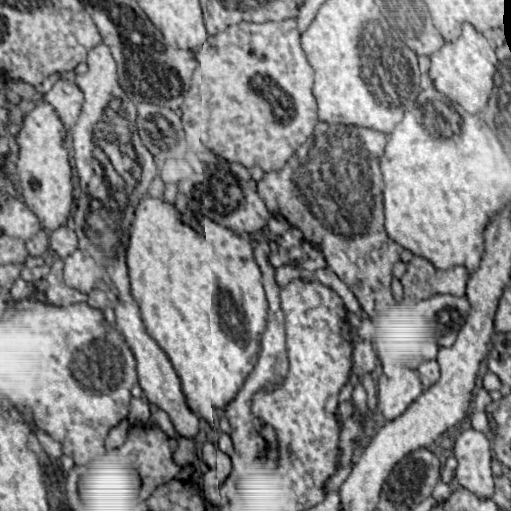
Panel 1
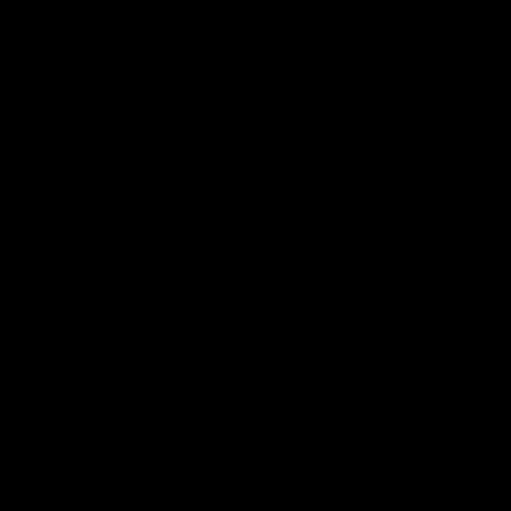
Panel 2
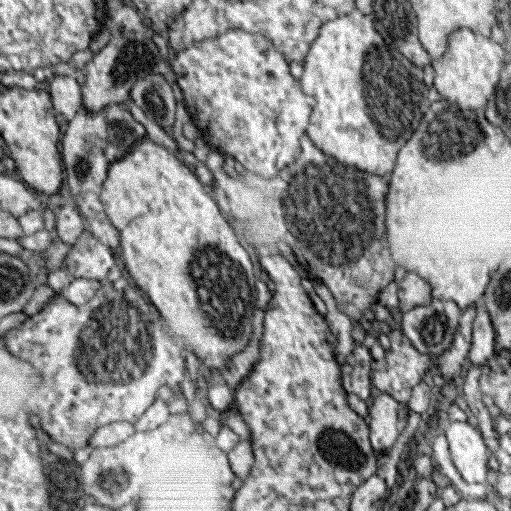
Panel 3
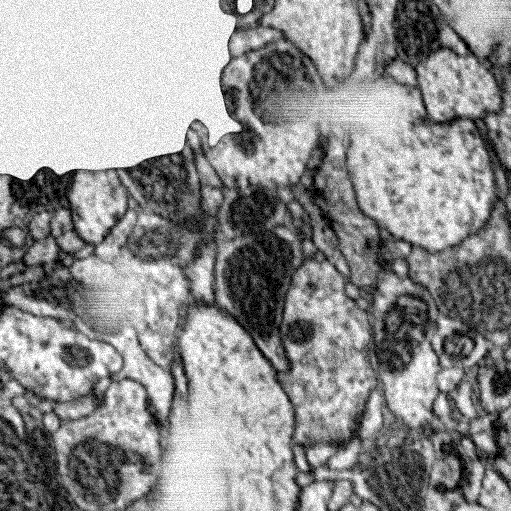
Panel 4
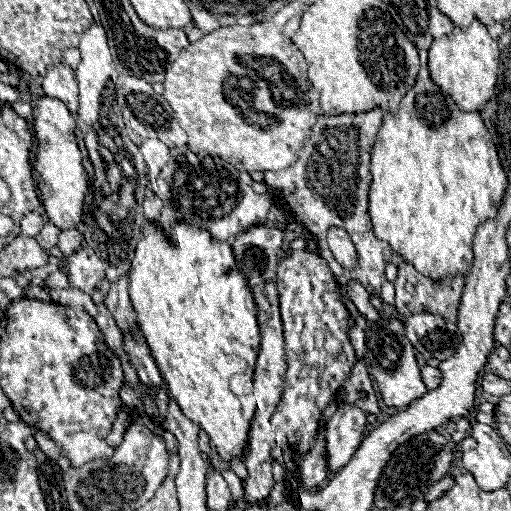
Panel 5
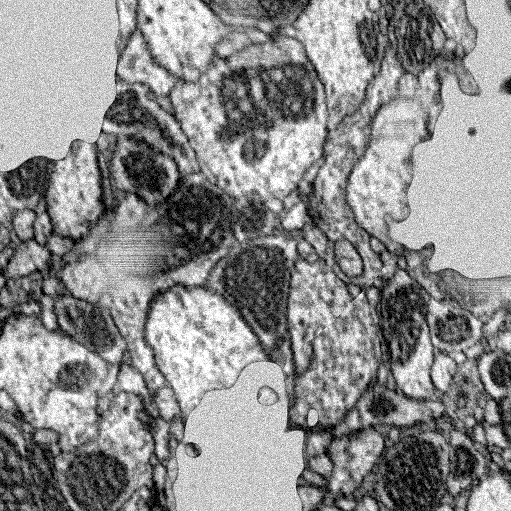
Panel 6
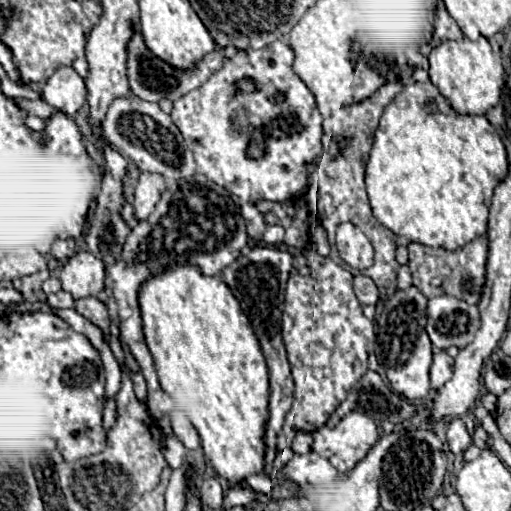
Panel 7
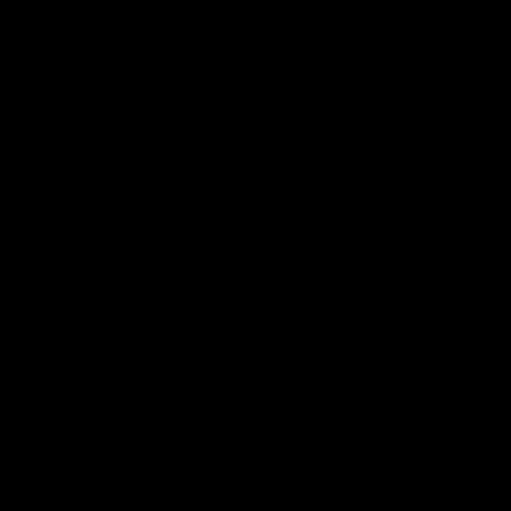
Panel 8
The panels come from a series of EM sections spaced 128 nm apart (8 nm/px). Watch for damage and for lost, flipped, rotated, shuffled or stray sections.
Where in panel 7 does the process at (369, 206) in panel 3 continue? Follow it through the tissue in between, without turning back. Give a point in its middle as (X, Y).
(339, 169)

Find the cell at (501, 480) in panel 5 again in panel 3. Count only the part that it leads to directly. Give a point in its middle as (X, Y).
(469, 453)

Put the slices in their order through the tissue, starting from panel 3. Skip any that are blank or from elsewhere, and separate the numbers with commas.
3, 1, 5, 7, 6, 4

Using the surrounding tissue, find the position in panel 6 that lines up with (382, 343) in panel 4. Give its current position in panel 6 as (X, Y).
(387, 322)

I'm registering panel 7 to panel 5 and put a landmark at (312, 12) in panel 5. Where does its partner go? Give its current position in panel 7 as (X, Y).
(311, 35)

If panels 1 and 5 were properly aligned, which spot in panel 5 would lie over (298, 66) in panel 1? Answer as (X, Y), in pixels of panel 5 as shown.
(293, 67)

